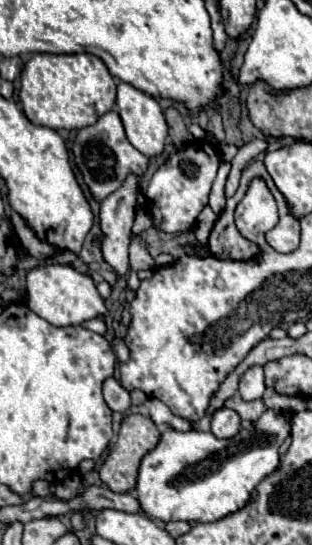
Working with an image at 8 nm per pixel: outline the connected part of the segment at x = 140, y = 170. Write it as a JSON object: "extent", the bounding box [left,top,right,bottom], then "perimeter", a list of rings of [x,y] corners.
{"extent":[71,111,149,203],"perimeter":[[[109,111],[109,113],[101,115],[95,125],[81,129],[73,141],[71,151],[75,157],[75,165],[81,171],[83,181],[89,187],[89,191],[97,203],[101,203],[105,197],[109,197],[113,191],[117,191],[123,185],[123,181],[127,179],[127,175],[135,175],[137,179],[141,179],[149,165],[149,159],[145,155],[137,153],[137,149],[133,149],[133,145],[129,145],[129,139],[125,137],[125,129],[121,125],[121,117],[117,111]]]}

